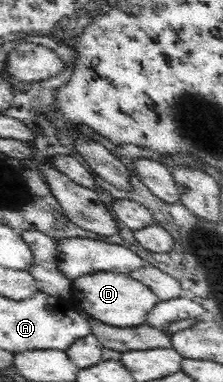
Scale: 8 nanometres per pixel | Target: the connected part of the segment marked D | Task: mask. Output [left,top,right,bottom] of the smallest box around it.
[71,272,159,328]

